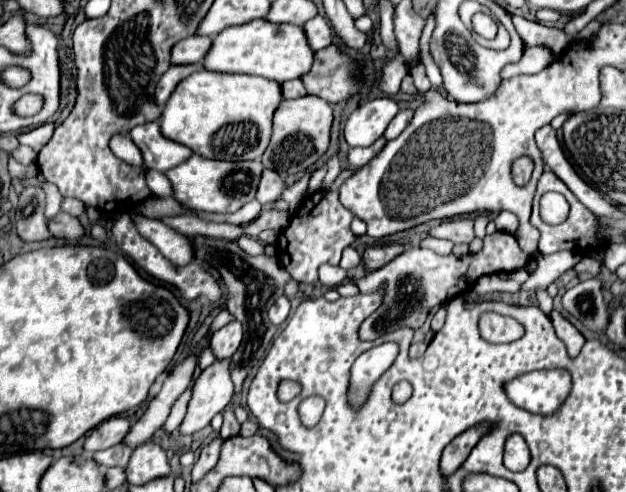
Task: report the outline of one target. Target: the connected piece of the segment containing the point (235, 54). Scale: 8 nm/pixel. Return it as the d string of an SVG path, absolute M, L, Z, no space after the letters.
M264 18L264 20L252 20L244 26L222 30L214 38L212 50L204 58L204 68L214 72L262 76L282 84L286 80L302 78L302 74L306 74L312 68L312 62L314 62L314 52L308 44L302 26L272 24Z

